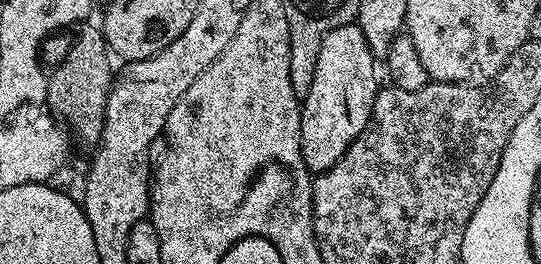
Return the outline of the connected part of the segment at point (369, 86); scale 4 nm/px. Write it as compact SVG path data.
M353 24L326 32L326 40L322 40L322 48L318 52L318 68L314 68L314 84L310 84L310 92L302 99L300 107L300 147L308 171L329 170L366 128L378 89L376 62L378 66L377 55L372 53L366 36L362 36L360 26Z

